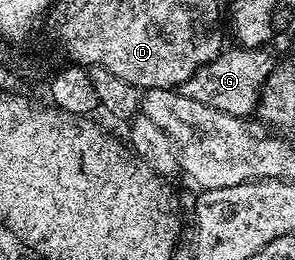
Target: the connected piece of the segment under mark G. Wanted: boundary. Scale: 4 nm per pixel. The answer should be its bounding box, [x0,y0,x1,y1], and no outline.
[183,47,275,118]

